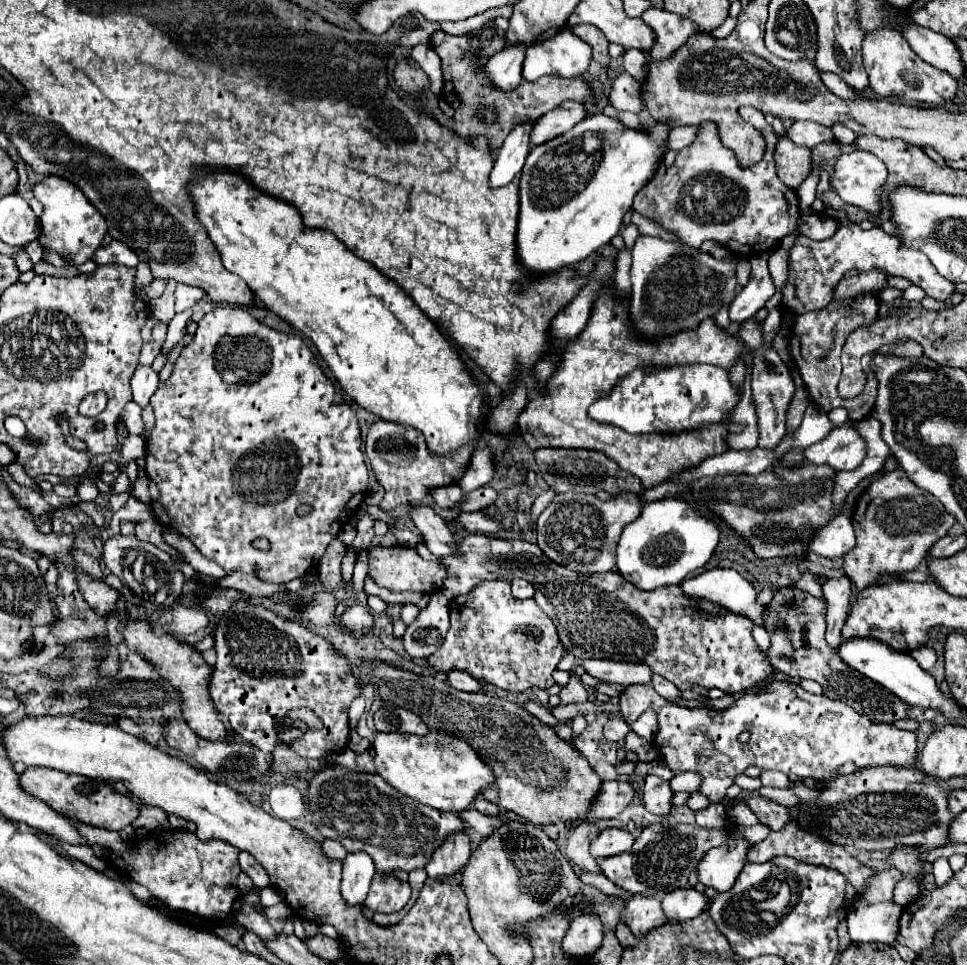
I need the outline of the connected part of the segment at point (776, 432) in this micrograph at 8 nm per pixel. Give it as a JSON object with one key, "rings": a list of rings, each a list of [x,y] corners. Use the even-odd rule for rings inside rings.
{"rings":[[[755,320],[743,322],[741,328],[739,328],[739,336],[751,350],[755,350],[755,366],[753,366],[753,374],[751,374],[751,388],[753,388],[753,400],[755,400],[755,408],[757,408],[759,446],[761,448],[773,448],[773,446],[777,446],[777,442],[785,434],[785,414],[787,414],[787,406],[789,406],[793,392],[795,392],[791,372],[773,348],[763,348],[759,322],[755,322]]]}

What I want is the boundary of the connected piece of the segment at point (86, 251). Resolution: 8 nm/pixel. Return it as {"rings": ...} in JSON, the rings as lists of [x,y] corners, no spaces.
{"rings":[[[47,176],[33,188],[33,192],[35,198],[43,204],[39,244],[45,250],[57,252],[63,260],[67,260],[73,266],[81,266],[87,260],[91,260],[107,234],[107,224],[105,218],[85,198],[85,194],[81,194],[81,190],[77,190],[77,186],[73,186],[71,182],[65,182],[57,176]]]}

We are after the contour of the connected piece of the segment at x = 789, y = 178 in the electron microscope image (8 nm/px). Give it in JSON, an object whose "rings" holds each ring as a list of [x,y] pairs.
{"rings":[[[779,136],[775,148],[775,162],[779,178],[795,190],[811,172],[811,150],[807,146],[793,144],[787,136]]]}

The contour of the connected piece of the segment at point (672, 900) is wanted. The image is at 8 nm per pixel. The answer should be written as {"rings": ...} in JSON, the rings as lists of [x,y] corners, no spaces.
{"rings":[[[695,888],[673,890],[663,898],[663,912],[669,922],[681,922],[695,918],[707,904],[707,896],[699,894]]]}

